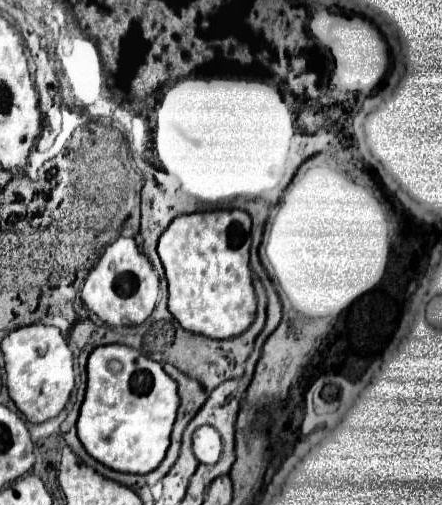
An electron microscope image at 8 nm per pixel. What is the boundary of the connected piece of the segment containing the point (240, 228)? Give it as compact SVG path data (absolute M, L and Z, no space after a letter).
M229 208L177 216L161 234L157 250L169 282L169 312L185 330L215 340L227 340L247 330L247 326L253 322L257 300L249 270L249 232L251 216L243 210Z

